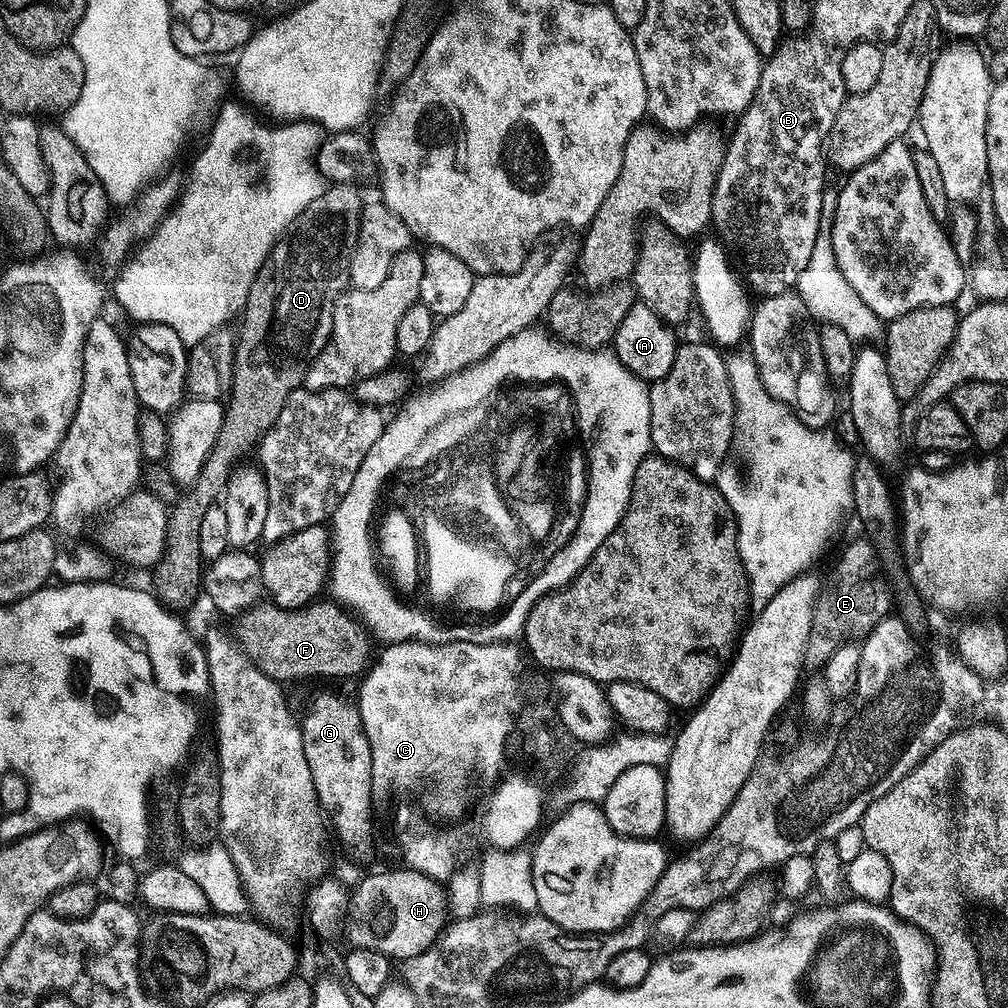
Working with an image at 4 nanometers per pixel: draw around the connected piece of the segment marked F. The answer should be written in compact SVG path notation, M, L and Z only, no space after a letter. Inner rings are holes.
M257 602L239 613L235 643L272 680L287 682L304 680L307 676L359 677L370 664L369 633L341 605L320 603L313 602L302 608L280 608L271 602Z

